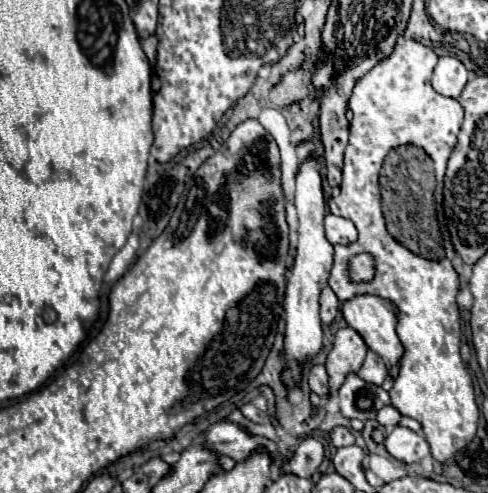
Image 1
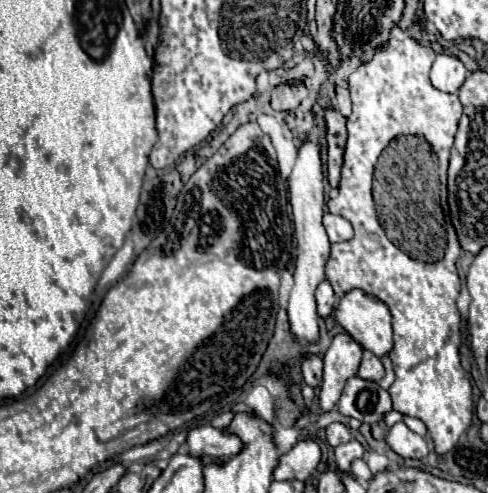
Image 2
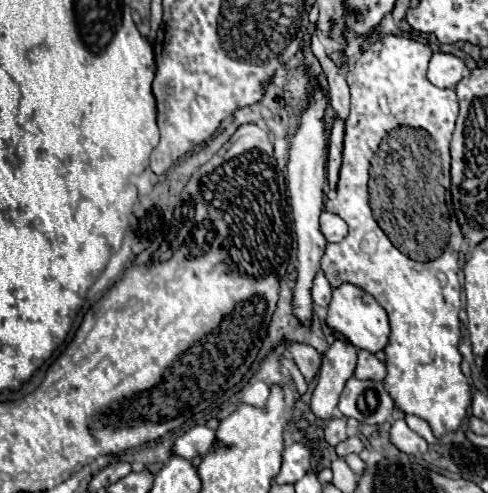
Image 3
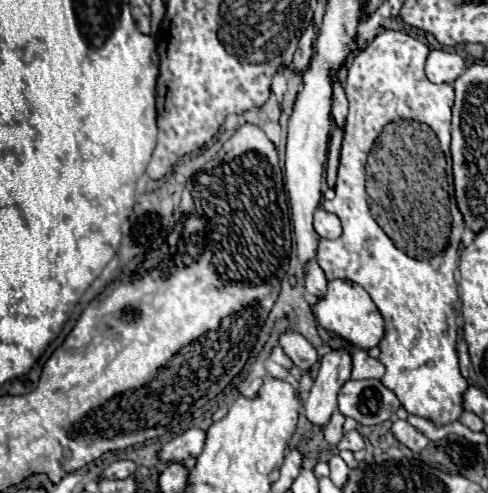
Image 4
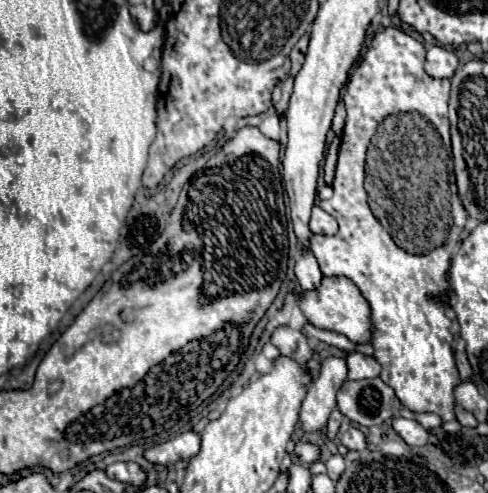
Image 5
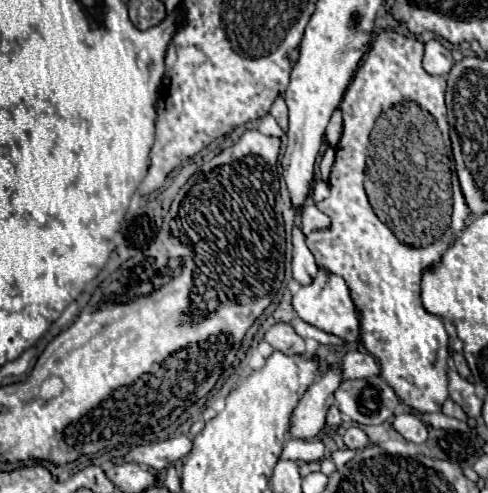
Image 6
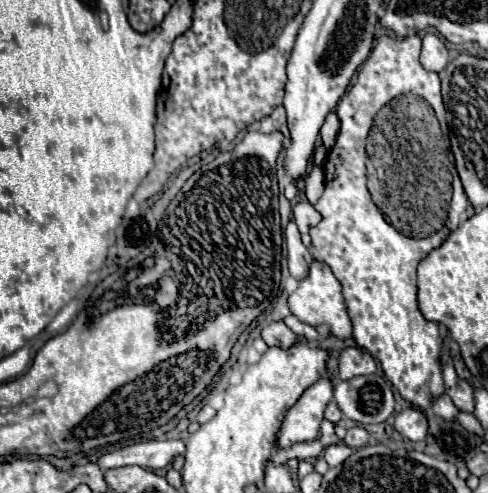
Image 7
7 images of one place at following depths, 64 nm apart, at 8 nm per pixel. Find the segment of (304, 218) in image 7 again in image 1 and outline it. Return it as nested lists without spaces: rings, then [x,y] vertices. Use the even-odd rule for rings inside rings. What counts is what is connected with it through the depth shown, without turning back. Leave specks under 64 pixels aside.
[[[334,214],[326,216],[324,226],[326,226],[326,238],[330,244],[352,244],[358,236],[356,226],[350,220]]]

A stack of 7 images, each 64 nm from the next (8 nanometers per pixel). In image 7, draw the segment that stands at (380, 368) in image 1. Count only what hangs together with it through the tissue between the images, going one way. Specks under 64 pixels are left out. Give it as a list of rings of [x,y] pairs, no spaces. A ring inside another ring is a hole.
[[[346,348],[340,356],[340,378],[342,380],[374,374],[376,370],[378,370],[376,360],[360,348]]]

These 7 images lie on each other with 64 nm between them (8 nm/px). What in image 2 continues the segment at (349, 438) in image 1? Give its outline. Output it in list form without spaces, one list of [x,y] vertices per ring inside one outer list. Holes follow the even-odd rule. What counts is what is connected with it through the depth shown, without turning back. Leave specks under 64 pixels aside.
[[[338,422],[336,424],[330,424],[326,428],[326,438],[328,438],[328,444],[330,446],[340,446],[340,444],[346,444],[348,440],[352,440],[348,426],[338,424]]]

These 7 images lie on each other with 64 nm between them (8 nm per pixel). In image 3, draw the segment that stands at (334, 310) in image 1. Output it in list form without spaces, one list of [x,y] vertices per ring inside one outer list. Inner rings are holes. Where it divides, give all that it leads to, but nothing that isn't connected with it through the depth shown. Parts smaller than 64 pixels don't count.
[[[318,272],[318,276],[314,278],[314,286],[312,286],[312,300],[316,306],[320,308],[328,308],[330,300],[332,300],[332,286],[326,280],[326,276],[322,272]]]

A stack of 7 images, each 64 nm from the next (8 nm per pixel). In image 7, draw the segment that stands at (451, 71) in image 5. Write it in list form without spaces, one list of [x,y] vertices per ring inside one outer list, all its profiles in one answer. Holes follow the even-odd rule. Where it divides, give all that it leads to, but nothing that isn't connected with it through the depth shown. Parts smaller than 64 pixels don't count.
[[[426,34],[422,38],[422,54],[420,62],[430,72],[442,72],[448,66],[448,48],[436,34]]]

